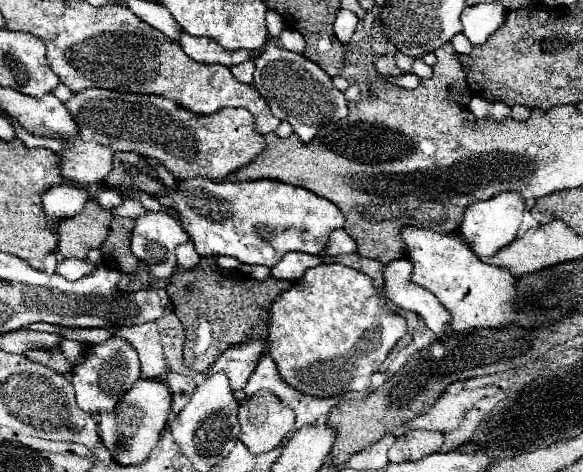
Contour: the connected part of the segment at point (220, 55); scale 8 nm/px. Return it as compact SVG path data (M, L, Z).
M182 31L182 37L180 37L180 45L190 59L204 63L204 65L218 63L218 65L224 65L224 67L232 67L232 65L244 63L248 59L254 59L252 51L246 51L246 49L224 51L216 41L210 41L210 39L204 39L204 37L196 39L196 37L192 37L184 31Z

